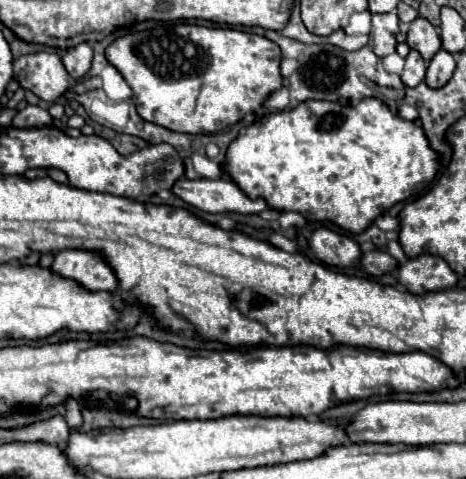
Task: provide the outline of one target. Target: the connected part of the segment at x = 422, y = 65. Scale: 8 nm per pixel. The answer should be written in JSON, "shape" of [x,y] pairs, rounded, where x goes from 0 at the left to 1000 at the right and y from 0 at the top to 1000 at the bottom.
{"shape":[[[880,104],[880,113],[871,117],[871,138],[863,150],[863,171],[880,184],[888,184],[893,175],[901,175],[910,167],[914,154],[914,129],[906,125],[906,117],[893,104]]]}

